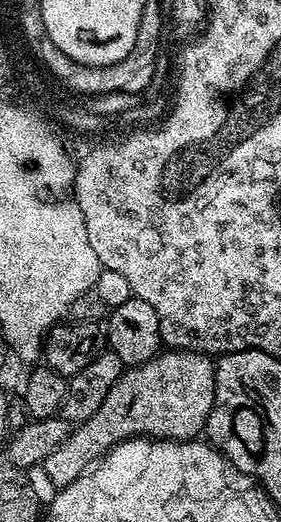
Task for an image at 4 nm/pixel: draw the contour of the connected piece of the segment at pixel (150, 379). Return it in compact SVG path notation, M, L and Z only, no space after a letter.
M169 348L143 364L128 367L111 392L107 392L99 412L95 412L91 420L74 425L69 439L47 456L43 463L46 480L53 488L79 480L114 446L129 438L168 438L171 442L196 439L204 431L205 421L213 407L216 375L214 359L194 350Z

